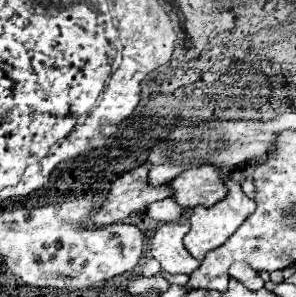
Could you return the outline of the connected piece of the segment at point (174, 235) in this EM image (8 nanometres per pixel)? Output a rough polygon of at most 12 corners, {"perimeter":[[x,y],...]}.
{"perimeter":[[186,220],[162,224],[150,254],[168,274],[192,274],[200,262],[182,244]]}

